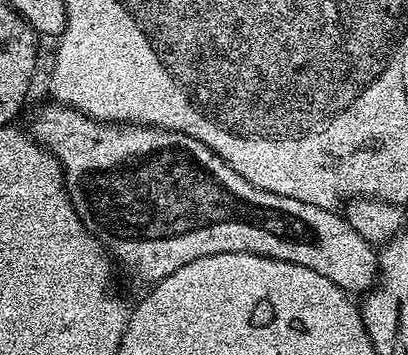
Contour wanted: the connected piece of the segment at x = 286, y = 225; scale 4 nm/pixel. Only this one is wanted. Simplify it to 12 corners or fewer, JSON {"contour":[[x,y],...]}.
{"contour":[[43,107],[85,229],[146,285],[217,253],[348,293],[376,248],[197,137]]}

